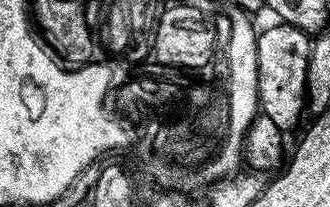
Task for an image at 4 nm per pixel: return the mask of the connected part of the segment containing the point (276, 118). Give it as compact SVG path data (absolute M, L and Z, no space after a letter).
M273 22L270 28L261 28L257 33L259 54L259 90L257 103L260 111L275 126L283 130L296 122L307 108L307 70L309 69L310 33L290 24Z

